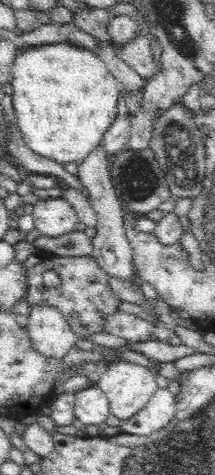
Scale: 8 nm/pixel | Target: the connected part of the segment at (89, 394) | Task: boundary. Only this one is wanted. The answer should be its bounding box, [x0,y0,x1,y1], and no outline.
[74,385,109,427]

